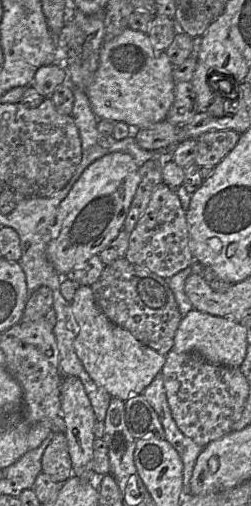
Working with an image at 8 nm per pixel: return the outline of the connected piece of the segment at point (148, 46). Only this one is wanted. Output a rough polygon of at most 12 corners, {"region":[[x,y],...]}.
{"region":[[125,28],[86,89],[129,135],[163,121],[176,81],[166,51]]}

